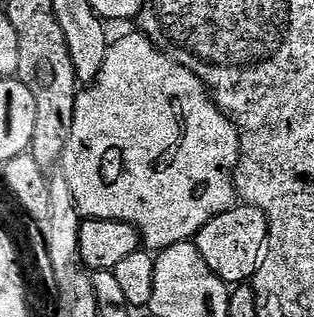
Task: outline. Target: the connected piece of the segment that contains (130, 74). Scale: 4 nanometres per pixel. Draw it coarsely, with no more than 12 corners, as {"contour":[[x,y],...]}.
{"contour":[[147,36],[77,95],[81,217],[143,247],[238,200],[240,131]]}

